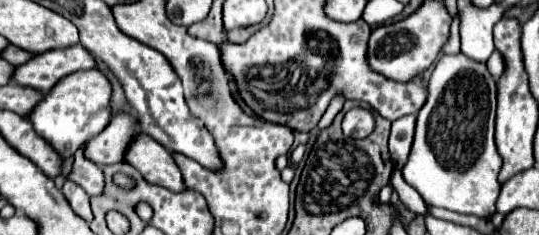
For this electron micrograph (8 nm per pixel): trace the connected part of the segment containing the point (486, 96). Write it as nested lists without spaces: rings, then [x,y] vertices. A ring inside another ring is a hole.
[[[463,53],[441,55],[427,91],[427,101],[417,115],[409,161],[401,169],[403,177],[429,205],[489,219],[501,191],[497,175],[503,165],[493,139],[495,79],[483,63],[475,63]]]

